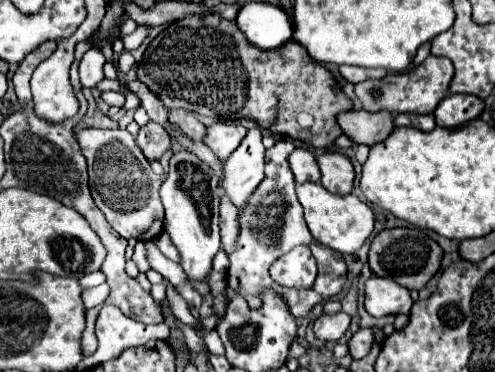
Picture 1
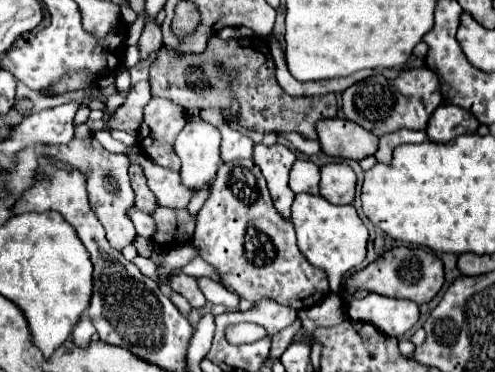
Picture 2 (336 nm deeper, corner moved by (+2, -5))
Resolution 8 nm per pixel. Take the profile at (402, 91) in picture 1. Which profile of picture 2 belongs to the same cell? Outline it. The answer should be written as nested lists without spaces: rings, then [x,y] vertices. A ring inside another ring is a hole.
[[[418,67],[410,71],[402,71],[396,79],[386,79],[384,75],[372,75],[352,87],[348,87],[342,95],[342,111],[346,119],[358,123],[366,131],[382,137],[386,133],[394,133],[402,127],[424,131],[430,115],[442,103],[440,79],[428,67]]]

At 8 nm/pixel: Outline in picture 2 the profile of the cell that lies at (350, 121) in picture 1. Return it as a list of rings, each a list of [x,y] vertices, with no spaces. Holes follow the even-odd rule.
[[[322,119],[316,123],[316,131],[322,151],[330,157],[360,161],[378,149],[378,137],[348,119]]]

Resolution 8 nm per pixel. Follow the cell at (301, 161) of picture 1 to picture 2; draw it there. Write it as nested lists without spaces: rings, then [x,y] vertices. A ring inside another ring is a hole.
[[[296,161],[290,171],[290,189],[294,193],[318,193],[320,167],[310,161]]]

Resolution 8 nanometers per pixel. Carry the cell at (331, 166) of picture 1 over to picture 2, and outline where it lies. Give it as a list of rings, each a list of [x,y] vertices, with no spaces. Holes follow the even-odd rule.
[[[332,163],[322,167],[320,179],[320,195],[334,203],[346,205],[354,201],[356,193],[356,173],[346,163]]]

